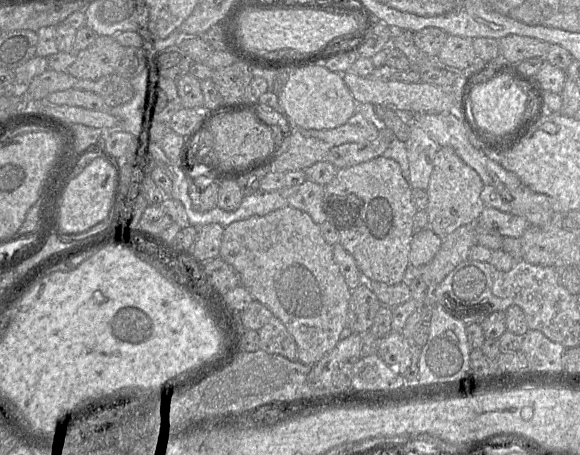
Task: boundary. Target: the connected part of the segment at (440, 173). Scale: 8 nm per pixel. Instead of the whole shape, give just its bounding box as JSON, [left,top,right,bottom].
[428,147,485,237]

